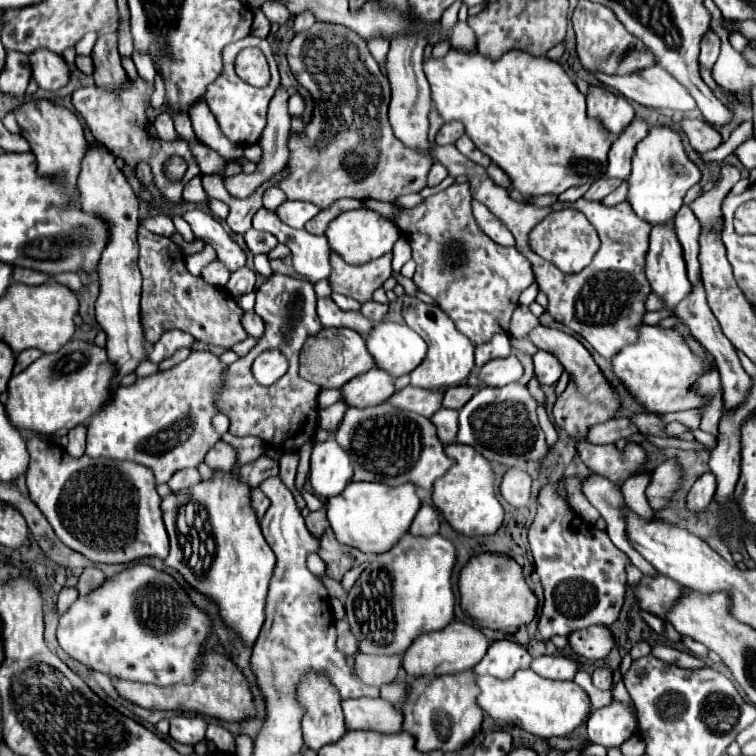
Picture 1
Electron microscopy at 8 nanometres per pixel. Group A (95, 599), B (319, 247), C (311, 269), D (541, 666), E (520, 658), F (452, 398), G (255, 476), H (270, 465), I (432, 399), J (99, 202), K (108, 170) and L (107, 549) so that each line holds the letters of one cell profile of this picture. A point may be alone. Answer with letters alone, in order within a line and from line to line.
A
B C
D
E
F
G H
I
J K
L

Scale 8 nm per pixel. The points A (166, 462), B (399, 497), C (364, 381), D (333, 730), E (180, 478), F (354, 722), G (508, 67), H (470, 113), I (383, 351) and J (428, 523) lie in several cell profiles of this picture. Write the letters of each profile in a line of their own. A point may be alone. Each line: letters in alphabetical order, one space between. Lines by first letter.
A
B
C
D
E
F
G H
I
J

